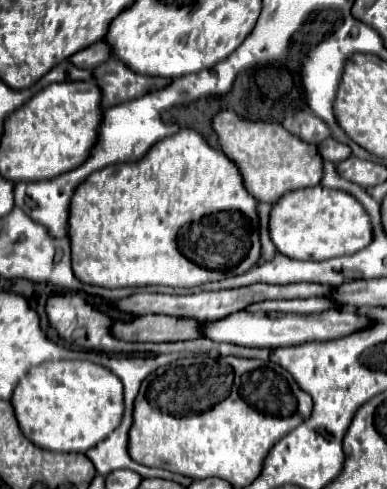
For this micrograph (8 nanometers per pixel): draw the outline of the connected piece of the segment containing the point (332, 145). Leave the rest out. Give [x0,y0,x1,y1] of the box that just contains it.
[317,139,351,163]

